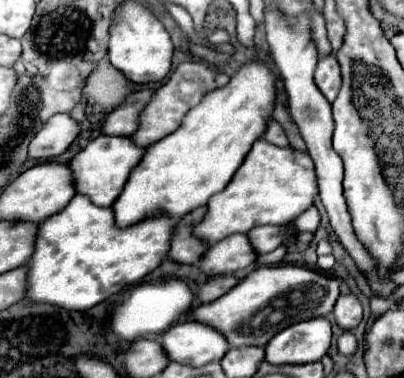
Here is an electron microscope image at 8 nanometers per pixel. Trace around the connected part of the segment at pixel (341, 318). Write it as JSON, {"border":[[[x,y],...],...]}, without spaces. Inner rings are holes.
{"border":[[[354,294],[340,296],[334,308],[334,320],[342,330],[352,330],[362,320],[362,306]]]}

